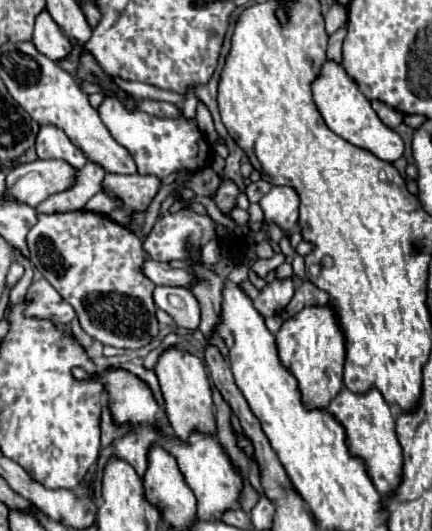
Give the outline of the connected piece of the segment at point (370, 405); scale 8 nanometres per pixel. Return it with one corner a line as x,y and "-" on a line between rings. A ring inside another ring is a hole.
344,387
330,401
328,411
346,427
346,437
348,437
346,443
350,447
350,453
366,461
368,473
378,493
382,497
394,495
394,491
400,487
400,481
402,481
402,447
396,439
396,429
394,429
394,419
390,417
390,407
380,395
380,391
370,389
364,395
356,395

